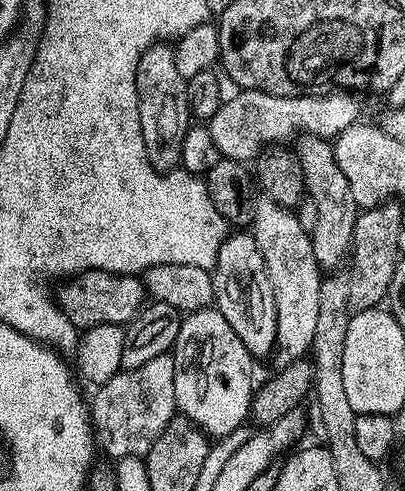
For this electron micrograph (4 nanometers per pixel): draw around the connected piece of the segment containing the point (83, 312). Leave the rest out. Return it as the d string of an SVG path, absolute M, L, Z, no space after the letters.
M85 271L64 280L61 292L55 295L62 313L79 329L88 329L95 325L132 324L141 314L147 303L145 284L135 275L116 275L106 271Z

